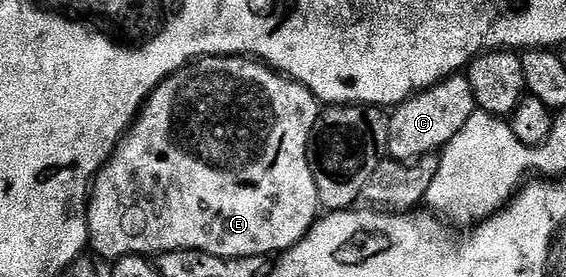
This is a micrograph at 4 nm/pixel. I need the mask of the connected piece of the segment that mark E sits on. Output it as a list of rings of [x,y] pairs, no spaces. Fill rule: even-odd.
[[[209,57],[209,58],[207,58],[207,59],[198,59],[198,60],[195,60],[195,61],[193,61],[193,62],[191,62],[191,63],[189,63],[189,64],[188,64],[188,66],[186,66],[186,67],[184,67],[184,68],[183,68],[183,69],[182,69],[182,70],[180,70],[180,71],[176,71],[176,72],[175,72],[175,73],[173,73],[173,74],[172,74],[172,75],[171,75],[171,77],[169,77],[169,79],[167,79],[167,80],[166,80],[166,81],[164,81],[164,82],[162,82],[162,83],[160,83],[160,84],[159,84],[159,86],[157,86],[157,87],[156,87],[156,88],[155,88],[155,90],[153,90],[153,91],[152,91],[152,93],[151,93],[151,95],[150,95],[150,97],[149,97],[149,98],[148,98],[148,100],[146,100],[146,101],[145,101],[145,103],[144,103],[144,107],[143,107],[143,108],[142,108],[142,110],[140,110],[140,114],[139,114],[139,115],[137,115],[137,116],[136,116],[136,119],[135,119],[135,121],[134,121],[134,122],[133,122],[133,123],[132,123],[132,127],[131,127],[131,129],[130,129],[130,130],[128,130],[128,133],[127,133],[127,135],[125,135],[125,136],[124,136],[124,138],[123,138],[123,139],[121,139],[121,140],[120,140],[120,144],[119,144],[119,145],[117,145],[117,147],[116,147],[116,152],[114,152],[114,154],[112,154],[112,155],[111,155],[111,157],[109,157],[109,159],[108,159],[108,163],[107,163],[107,165],[105,165],[105,166],[104,166],[104,167],[103,167],[103,168],[102,168],[102,170],[101,170],[101,171],[99,171],[99,172],[98,172],[98,174],[97,174],[97,175],[96,175],[96,177],[95,177],[95,179],[93,179],[93,180],[92,180],[92,185],[91,185],[91,188],[90,188],[90,198],[89,198],[89,201],[88,201],[88,223],[89,223],[89,234],[90,234],[90,247],[91,247],[91,250],[92,250],[92,251],[93,251],[93,252],[94,252],[94,251],[95,251],[95,250],[96,250],[96,251],[97,251],[97,253],[98,253],[98,254],[100,254],[100,255],[105,255],[105,257],[106,257],[106,258],[108,258],[108,261],[115,261],[115,260],[117,260],[117,259],[120,259],[120,258],[121,258],[121,257],[122,257],[122,256],[124,256],[124,255],[146,255],[146,256],[149,256],[149,257],[158,257],[158,256],[159,256],[159,255],[160,255],[160,254],[161,254],[161,252],[163,252],[163,251],[177,251],[177,250],[178,250],[178,249],[198,249],[198,250],[199,250],[199,251],[205,251],[205,252],[206,252],[206,253],[214,253],[214,254],[215,254],[215,255],[218,255],[218,256],[220,256],[220,257],[258,257],[258,256],[259,256],[259,255],[262,255],[262,256],[265,256],[265,257],[276,257],[276,256],[279,256],[279,255],[280,255],[280,254],[281,254],[281,253],[283,253],[283,252],[286,252],[286,251],[288,251],[288,250],[289,250],[289,249],[291,249],[291,247],[293,247],[293,246],[294,246],[294,245],[298,245],[298,241],[302,241],[302,240],[303,240],[303,239],[304,239],[304,238],[305,238],[305,237],[306,237],[306,235],[307,235],[307,234],[308,234],[308,233],[310,233],[310,229],[311,229],[311,228],[312,228],[312,226],[313,226],[313,225],[314,225],[314,224],[315,224],[315,223],[316,223],[316,221],[317,221],[317,219],[319,219],[319,218],[321,218],[321,215],[322,215],[322,204],[321,204],[321,201],[320,201],[320,184],[319,184],[319,182],[318,182],[318,175],[317,175],[317,172],[316,172],[316,171],[315,171],[315,170],[314,170],[314,167],[313,167],[313,171],[314,171],[314,172],[312,172],[312,167],[311,167],[311,165],[310,165],[310,164],[308,164],[308,146],[310,146],[310,145],[311,145],[311,143],[312,143],[312,146],[313,146],[313,143],[314,143],[314,132],[315,132],[315,131],[316,131],[316,130],[317,130],[317,127],[318,127],[318,124],[319,124],[319,121],[320,121],[320,112],[321,112],[321,110],[322,110],[322,107],[321,107],[321,104],[320,104],[320,103],[319,103],[319,102],[318,102],[318,100],[317,100],[317,98],[316,98],[316,96],[315,96],[315,95],[313,95],[313,93],[312,93],[312,90],[310,90],[310,89],[309,89],[309,87],[306,87],[306,86],[304,86],[304,84],[302,84],[302,83],[299,83],[299,82],[297,82],[297,81],[296,81],[296,80],[295,80],[295,79],[292,79],[292,78],[289,78],[289,77],[288,77],[288,75],[286,75],[286,74],[284,74],[284,73],[281,73],[281,72],[280,72],[280,71],[279,71],[279,70],[277,70],[277,68],[274,68],[274,67],[272,67],[272,66],[269,66],[269,65],[256,65],[256,66],[260,66],[260,67],[236,67],[236,63],[237,63],[237,60],[236,60],[236,59],[235,59],[235,58],[232,58],[232,57]]]

